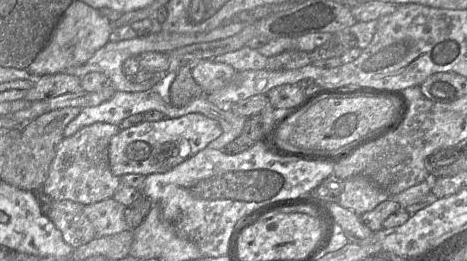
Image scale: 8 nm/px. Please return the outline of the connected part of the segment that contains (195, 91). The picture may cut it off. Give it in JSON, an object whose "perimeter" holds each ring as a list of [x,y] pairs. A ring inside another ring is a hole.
{"perimeter":[[[169,55],[169,67],[165,76],[151,89],[143,92],[116,91],[110,100],[98,106],[83,108],[79,115],[66,126],[64,138],[71,137],[82,128],[97,122],[119,126],[125,118],[134,114],[146,115],[148,113],[147,111],[159,111],[167,118],[177,118],[189,113],[198,112],[220,123],[222,134],[217,139],[211,141],[208,147],[221,150],[241,134],[247,118],[233,113],[227,105],[216,105],[212,103],[206,99],[207,95],[194,80],[190,64],[182,64],[173,55]]]}

